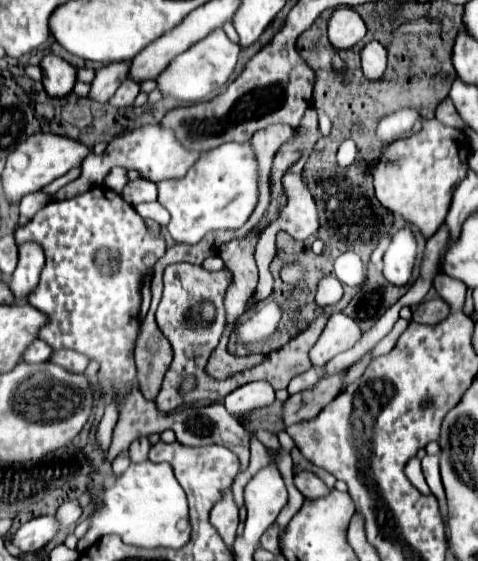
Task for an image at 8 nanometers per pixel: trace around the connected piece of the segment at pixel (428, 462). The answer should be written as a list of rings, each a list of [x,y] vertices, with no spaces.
[[[425,455],[423,457],[423,475],[427,479],[427,485],[431,489],[431,493],[439,499],[439,505],[447,505],[445,501],[445,491],[441,485],[441,477],[439,477],[439,457],[437,455]]]

